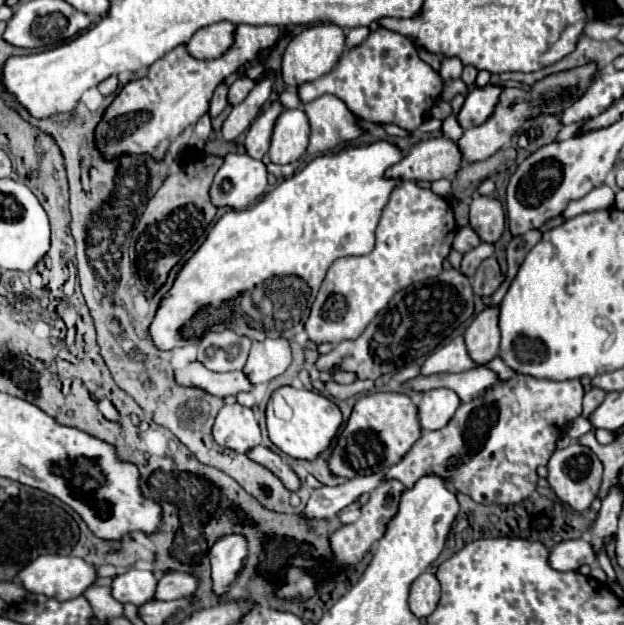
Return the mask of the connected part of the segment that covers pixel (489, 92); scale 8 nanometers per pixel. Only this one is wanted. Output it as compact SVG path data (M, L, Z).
M487 84L483 88L475 86L467 94L465 104L463 104L463 108L457 114L461 127L467 130L487 122L493 116L497 104L499 104L501 90L503 90L503 86L495 86L495 84Z

